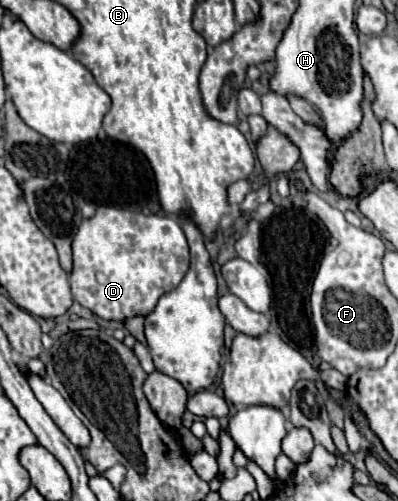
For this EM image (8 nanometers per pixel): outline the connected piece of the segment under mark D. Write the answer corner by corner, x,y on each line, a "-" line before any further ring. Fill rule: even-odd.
100,206
92,218
82,220
72,240
72,260
74,266
68,280
74,300
104,320
124,322
132,316
152,314
158,298
180,284
190,266
190,250
186,234
182,232
178,220
172,216
144,216
132,210

